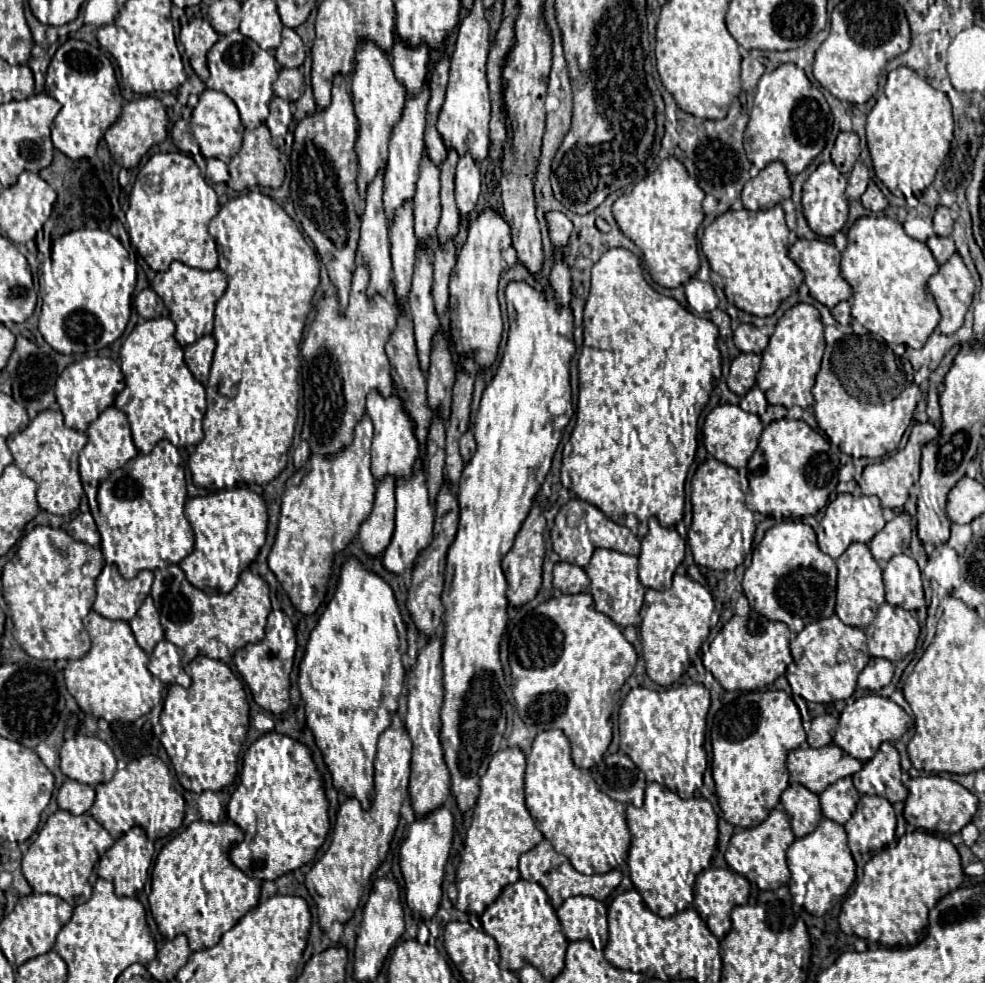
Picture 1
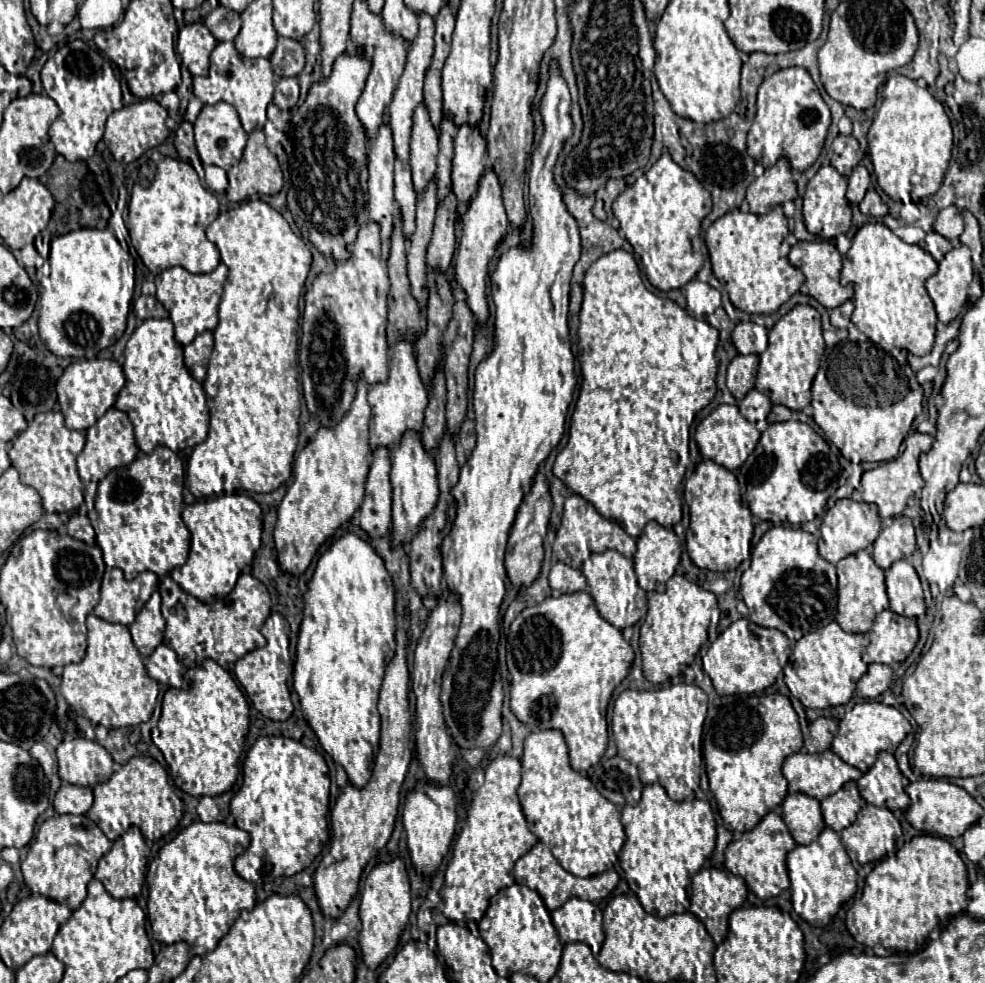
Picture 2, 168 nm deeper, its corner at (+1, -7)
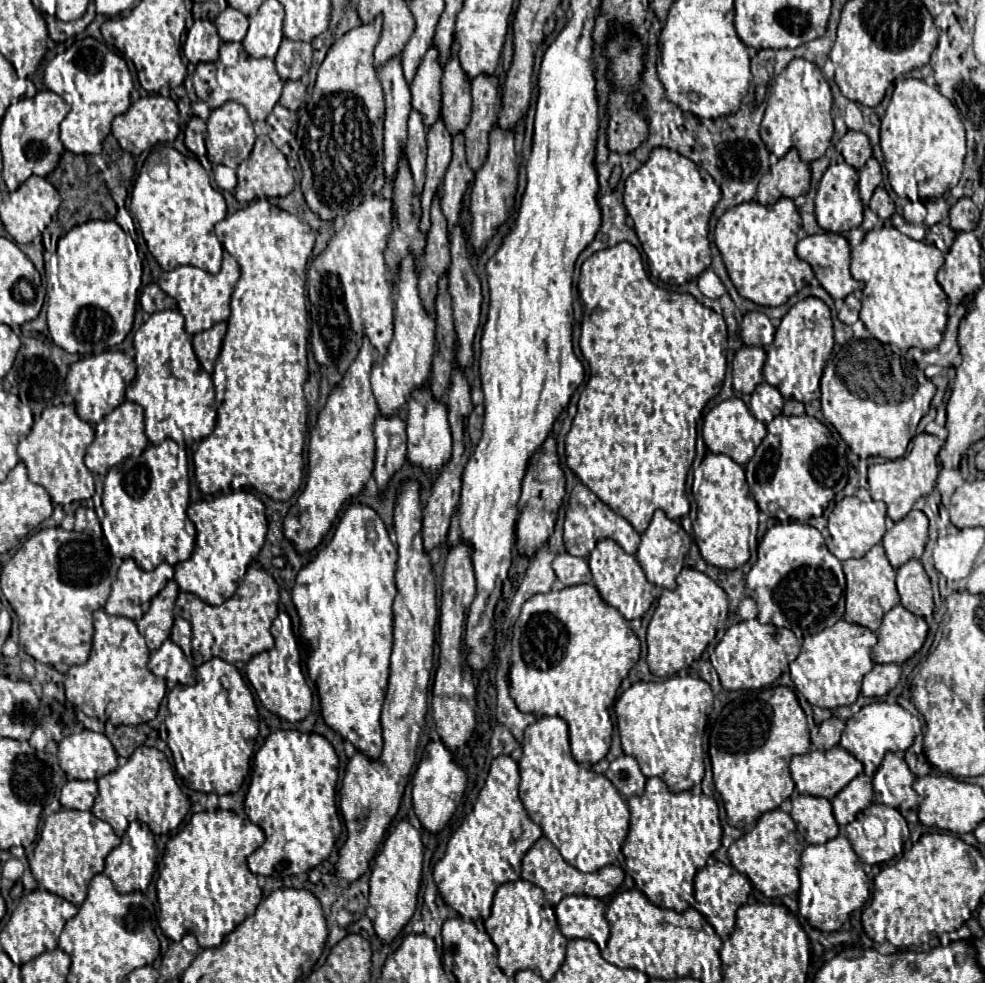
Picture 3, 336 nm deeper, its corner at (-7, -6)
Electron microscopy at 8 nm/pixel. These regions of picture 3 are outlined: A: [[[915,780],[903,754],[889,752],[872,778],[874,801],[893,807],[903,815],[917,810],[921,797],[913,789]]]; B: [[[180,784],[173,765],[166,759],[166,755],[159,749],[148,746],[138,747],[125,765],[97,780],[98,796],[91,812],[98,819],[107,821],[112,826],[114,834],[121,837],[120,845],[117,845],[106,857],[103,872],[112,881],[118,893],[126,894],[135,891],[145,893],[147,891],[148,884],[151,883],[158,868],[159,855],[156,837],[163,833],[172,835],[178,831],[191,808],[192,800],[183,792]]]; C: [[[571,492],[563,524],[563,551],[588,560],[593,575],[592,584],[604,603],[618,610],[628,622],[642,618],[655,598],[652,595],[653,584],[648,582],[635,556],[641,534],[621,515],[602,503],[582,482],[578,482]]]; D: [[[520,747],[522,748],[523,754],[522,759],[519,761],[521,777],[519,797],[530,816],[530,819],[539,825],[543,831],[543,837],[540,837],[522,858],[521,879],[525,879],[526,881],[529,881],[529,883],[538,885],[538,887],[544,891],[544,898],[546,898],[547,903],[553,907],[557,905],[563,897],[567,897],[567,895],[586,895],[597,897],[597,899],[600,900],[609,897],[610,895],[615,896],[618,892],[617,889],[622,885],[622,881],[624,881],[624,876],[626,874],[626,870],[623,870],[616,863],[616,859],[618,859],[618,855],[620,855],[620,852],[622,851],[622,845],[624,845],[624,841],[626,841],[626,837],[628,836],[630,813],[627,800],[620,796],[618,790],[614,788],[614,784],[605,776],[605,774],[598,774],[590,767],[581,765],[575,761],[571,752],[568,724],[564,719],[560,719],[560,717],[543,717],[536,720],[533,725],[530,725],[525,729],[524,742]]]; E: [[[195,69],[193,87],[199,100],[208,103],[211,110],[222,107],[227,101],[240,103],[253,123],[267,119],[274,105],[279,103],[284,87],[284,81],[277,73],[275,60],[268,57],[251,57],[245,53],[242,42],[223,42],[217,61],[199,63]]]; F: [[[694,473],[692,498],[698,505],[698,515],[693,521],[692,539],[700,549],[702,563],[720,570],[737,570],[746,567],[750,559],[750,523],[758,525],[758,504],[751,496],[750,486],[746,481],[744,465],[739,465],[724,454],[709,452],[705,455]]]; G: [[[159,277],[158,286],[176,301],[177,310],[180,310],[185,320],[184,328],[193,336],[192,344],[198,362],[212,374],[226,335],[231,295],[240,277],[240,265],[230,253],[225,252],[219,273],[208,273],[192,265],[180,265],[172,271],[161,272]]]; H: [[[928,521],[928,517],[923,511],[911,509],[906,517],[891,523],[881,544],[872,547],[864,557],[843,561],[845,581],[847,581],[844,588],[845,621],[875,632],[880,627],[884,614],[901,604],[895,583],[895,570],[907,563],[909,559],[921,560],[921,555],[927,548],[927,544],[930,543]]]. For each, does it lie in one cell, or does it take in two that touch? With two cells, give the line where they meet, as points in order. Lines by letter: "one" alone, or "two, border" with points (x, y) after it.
A: one
B: two, border (156, 836), (141, 820), (136, 819), (126, 828), (121, 837)
C: two, border (634, 555), (627, 552), (611, 538), (602, 538), (591, 550), (588, 559)
D: two, border (543, 837), (551, 842), (567, 862), (583, 872), (594, 872), (606, 864), (616, 864)
E: one
F: one
G: two, border (226, 321), (216, 322), (206, 330), (192, 335)
H: two, border (881, 543), (887, 561), (895, 569)

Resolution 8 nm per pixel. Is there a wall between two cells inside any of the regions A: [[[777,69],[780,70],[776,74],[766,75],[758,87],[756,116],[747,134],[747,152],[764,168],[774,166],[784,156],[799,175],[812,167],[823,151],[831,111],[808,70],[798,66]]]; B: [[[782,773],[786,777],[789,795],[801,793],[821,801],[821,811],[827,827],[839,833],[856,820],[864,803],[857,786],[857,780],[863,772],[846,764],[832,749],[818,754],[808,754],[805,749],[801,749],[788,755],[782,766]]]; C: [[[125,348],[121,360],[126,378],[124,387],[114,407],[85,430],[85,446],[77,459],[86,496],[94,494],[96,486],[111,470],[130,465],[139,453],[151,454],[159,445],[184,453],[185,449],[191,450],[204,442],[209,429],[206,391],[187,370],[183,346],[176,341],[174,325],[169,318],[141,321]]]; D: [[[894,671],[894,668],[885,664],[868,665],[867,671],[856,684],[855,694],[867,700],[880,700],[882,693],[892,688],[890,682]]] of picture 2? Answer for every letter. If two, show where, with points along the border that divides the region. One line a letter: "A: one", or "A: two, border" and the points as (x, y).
A: one
B: two, border (856, 781), (852, 779), (846, 781), (835, 792), (821, 801)
C: two, border (114, 407), (122, 409), (127, 414), (132, 424), (137, 448), (141, 452)
D: one

